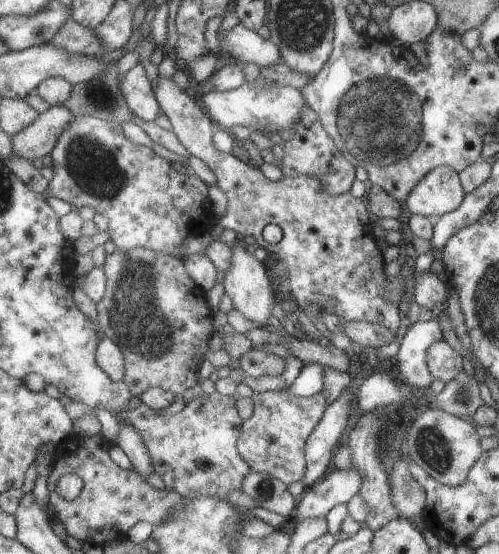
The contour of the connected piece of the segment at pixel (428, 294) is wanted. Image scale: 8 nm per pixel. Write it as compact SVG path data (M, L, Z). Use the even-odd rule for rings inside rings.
M429 270L414 274L414 291L413 300L419 304L421 308L427 308L429 312L433 312L436 320L439 314L445 310L447 292L446 284L440 281Z

